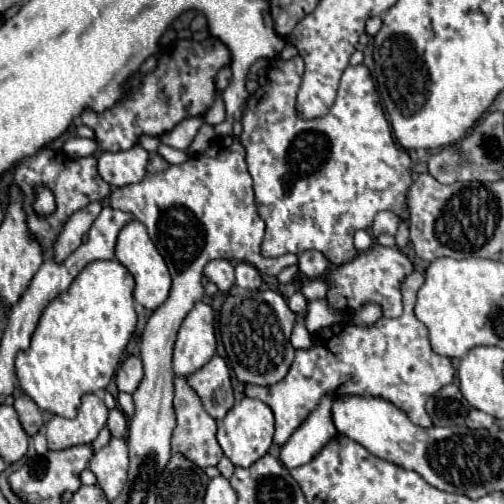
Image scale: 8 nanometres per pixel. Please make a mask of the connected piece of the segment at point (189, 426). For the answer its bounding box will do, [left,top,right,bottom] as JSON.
[172,377,222,469]

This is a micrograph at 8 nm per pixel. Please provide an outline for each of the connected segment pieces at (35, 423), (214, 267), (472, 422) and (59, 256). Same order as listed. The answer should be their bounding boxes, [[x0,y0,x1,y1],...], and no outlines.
[[14,395,44,435],[204,259,234,293],[466,409,494,429],[52,201,102,261]]

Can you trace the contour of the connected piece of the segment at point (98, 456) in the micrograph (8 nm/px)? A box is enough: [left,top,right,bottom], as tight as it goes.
[88,437,128,501]

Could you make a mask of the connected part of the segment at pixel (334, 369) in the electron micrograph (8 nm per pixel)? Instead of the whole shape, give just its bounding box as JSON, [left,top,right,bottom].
[246,271,454,445]

